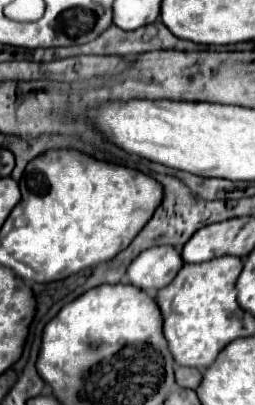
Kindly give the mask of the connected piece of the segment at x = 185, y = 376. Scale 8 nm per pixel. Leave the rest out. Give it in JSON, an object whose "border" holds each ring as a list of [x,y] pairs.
{"border":[[[175,367],[175,383],[179,387],[197,389],[197,385],[201,383],[201,371],[189,367]]]}

